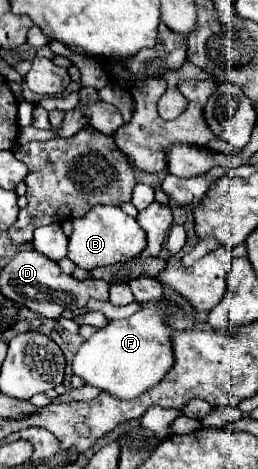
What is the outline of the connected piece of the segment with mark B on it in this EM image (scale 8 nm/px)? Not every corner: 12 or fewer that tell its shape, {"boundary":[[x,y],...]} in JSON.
{"boundary":[[121,207],[73,221],[69,259],[95,269],[135,259],[145,231]]}

